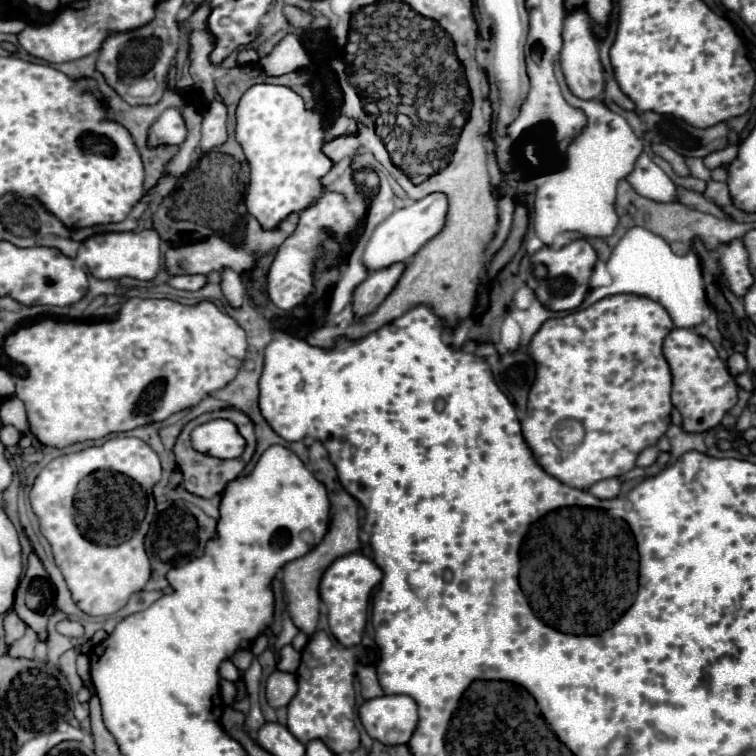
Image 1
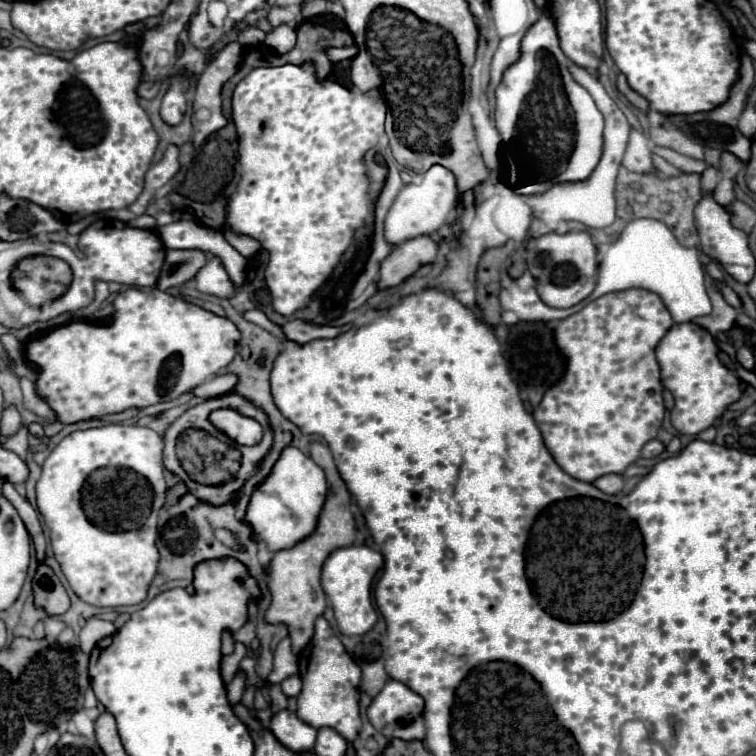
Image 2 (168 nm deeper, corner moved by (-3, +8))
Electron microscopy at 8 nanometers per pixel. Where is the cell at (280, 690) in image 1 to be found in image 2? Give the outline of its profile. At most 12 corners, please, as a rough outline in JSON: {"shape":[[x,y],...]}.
{"shape":[[289,676],[281,682],[285,696],[301,692],[301,678]]}

